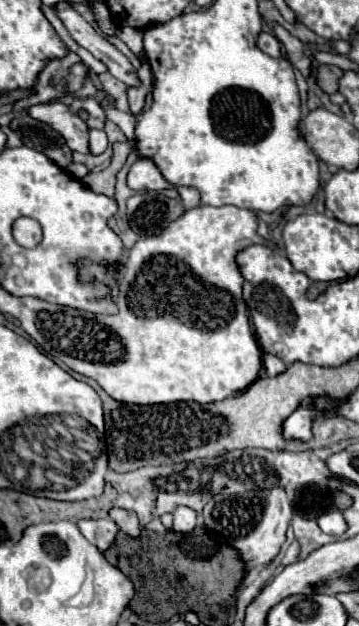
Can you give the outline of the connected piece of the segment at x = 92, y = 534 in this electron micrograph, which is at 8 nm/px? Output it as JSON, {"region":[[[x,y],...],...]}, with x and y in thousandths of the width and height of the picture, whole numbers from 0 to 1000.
{"region":[[[281,827],[281,831],[226,831],[214,840],[220,840],[226,853],[253,869],[265,869],[281,882],[292,882],[315,869],[320,853],[326,853],[326,837],[315,831],[304,831],[304,827]]]}

